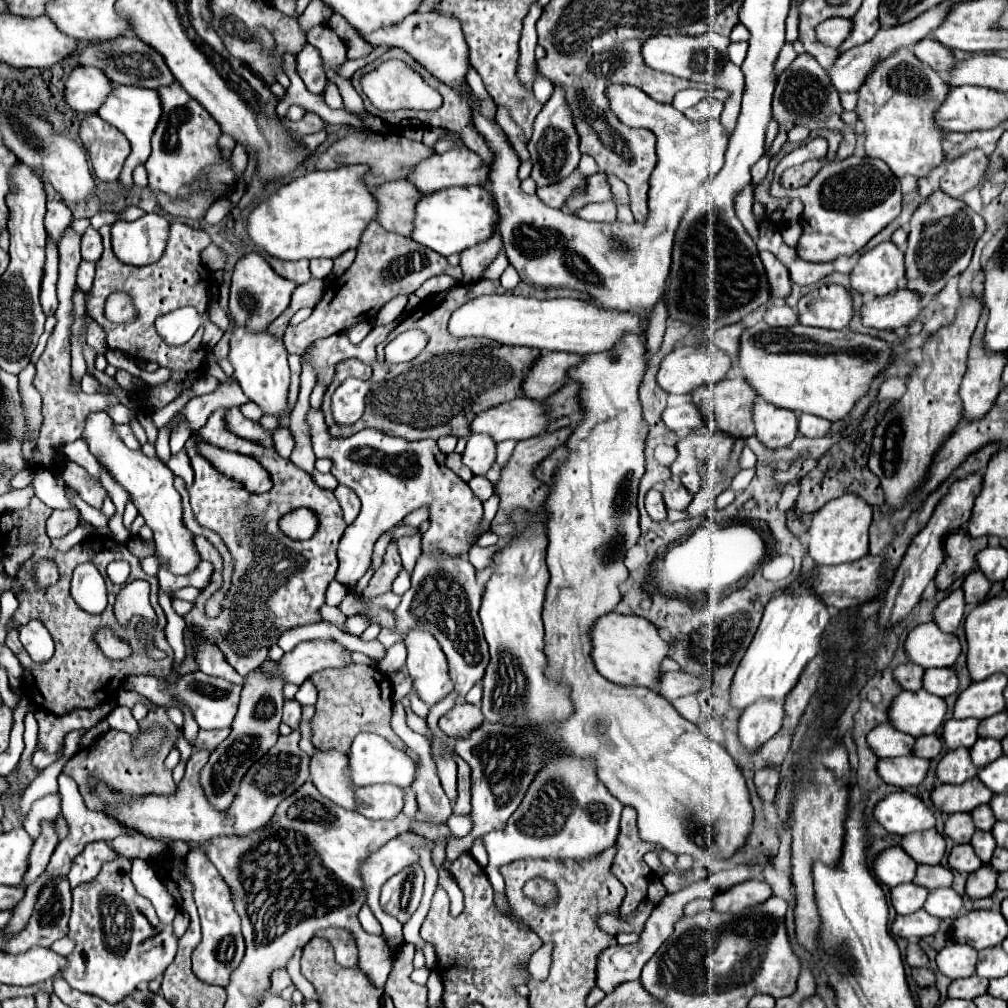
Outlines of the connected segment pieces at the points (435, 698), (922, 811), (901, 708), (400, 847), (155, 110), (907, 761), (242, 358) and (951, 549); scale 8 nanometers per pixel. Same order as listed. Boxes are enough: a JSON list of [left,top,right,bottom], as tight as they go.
[[405,630,453,706],[873,792,935,834],[887,688,945,738],[361,836,419,916],[99,86,161,190],[877,754,929,788],[229,324,291,418],[935,528,987,590]]

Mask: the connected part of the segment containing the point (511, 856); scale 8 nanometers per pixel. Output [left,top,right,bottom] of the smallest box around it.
[481,752,623,868]

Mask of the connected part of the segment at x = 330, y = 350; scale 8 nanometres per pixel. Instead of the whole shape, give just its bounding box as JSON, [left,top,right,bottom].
[303,294,419,386]

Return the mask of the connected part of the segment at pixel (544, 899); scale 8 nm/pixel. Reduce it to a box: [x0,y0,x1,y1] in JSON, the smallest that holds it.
[523,878,557,906]

